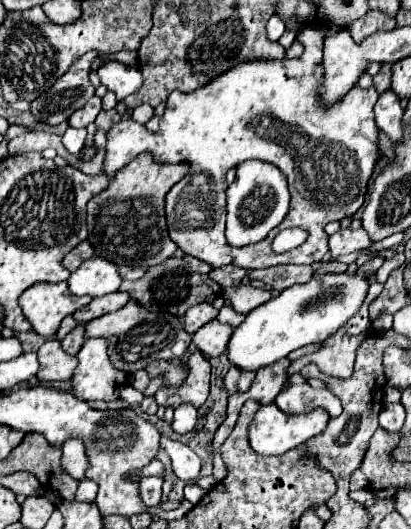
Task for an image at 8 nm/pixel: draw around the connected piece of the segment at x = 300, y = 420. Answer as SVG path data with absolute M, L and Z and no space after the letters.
M274 404L272 406L260 406L260 410L256 412L256 416L252 418L252 422L248 426L248 442L250 442L252 450L260 456L280 456L292 448L298 448L308 438L320 434L324 430L324 426L328 424L328 420L330 420L330 416L320 408L310 412L310 414L288 416Z

